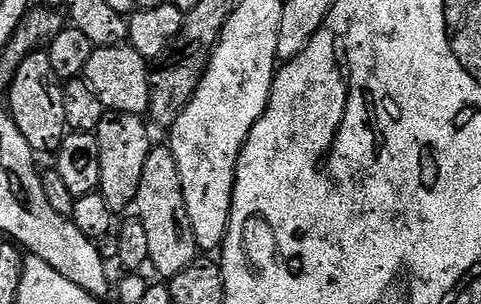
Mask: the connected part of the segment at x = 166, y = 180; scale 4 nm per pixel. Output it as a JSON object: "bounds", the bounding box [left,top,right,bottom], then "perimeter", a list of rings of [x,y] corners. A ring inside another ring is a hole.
{"bounds":[134,145,197,280],"perimeter":[[[156,145],[149,152],[149,160],[145,160],[145,172],[141,176],[141,188],[137,188],[134,209],[145,224],[145,233],[149,239],[147,260],[150,269],[155,269],[163,280],[170,280],[185,272],[185,268],[197,260],[197,247],[193,224],[189,224],[189,212],[185,208],[181,172],[173,152],[166,145]]]}

